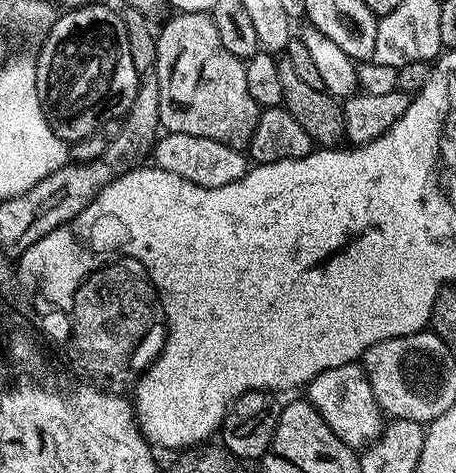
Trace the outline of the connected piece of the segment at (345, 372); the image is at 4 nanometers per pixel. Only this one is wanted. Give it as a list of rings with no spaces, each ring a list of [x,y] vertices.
[[[357,361],[340,364],[320,372],[308,383],[309,402],[324,416],[324,420],[344,444],[355,448],[365,448],[371,442],[378,441],[384,429],[384,411],[378,406],[378,400],[372,392],[372,384],[366,375],[365,365]]]

